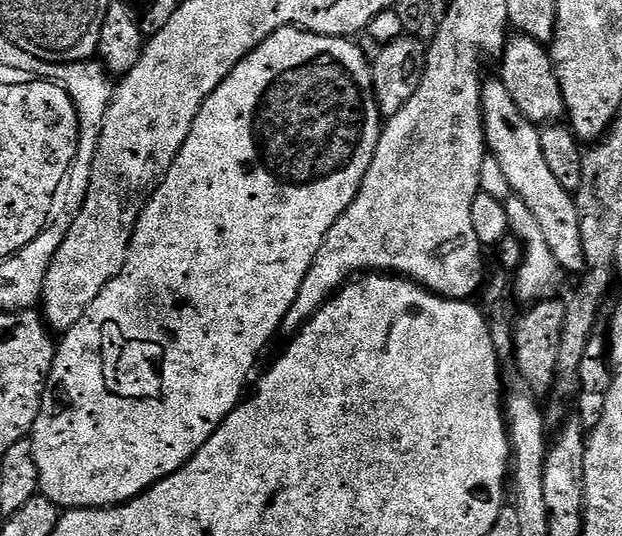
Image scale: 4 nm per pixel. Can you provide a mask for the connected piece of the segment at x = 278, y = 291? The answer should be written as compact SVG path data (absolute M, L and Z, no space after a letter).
M291 25L276 29L271 36L263 39L263 43L259 43L259 47L251 50L235 66L231 75L227 75L227 79L223 79L223 83L219 83L219 87L215 87L215 91L211 91L211 95L205 100L203 107L199 107L199 115L191 127L191 135L187 135L187 143L183 143L175 163L171 163L167 175L162 179L161 186L145 202L145 209L139 215L137 225L133 229L133 238L129 244L129 258L123 271L119 271L119 275L115 279L111 279L111 283L107 283L107 287L103 287L99 291L95 303L91 303L91 307L87 307L83 319L79 319L79 323L75 323L75 327L66 330L62 336L65 338L62 341L60 338L59 344L56 346L53 354L53 366L49 372L49 378L45 384L45 394L41 400L41 410L31 434L33 450L35 451L35 467L39 467L40 492L44 497L51 499L65 511L71 509L111 509L115 505L123 505L126 501L138 497L140 493L146 493L151 486L159 483L163 478L170 477L175 471L183 468L197 454L199 447L203 447L203 443L207 443L207 439L211 439L211 435L215 435L215 431L225 422L227 415L231 415L235 406L241 404L243 394L246 392L245 384L248 383L249 376L251 376L250 381L254 376L253 368L256 367L261 352L268 347L269 340L276 335L277 329L279 333L279 330L284 326L287 311L291 311L291 307L299 295L299 287L303 287L303 279L307 279L307 271L311 271L311 263L315 263L315 255L319 255L319 247L323 247L323 239L327 239L327 231L331 231L331 227L335 227L339 215L343 215L343 211L347 211L347 207L351 207L351 203L363 183L363 175L367 175L367 167L371 167L371 159L375 159L375 147L381 138L382 128L381 108L378 107L377 97L373 93L373 67L370 58L366 57L365 50L356 40L347 37L328 37L318 33L310 33L308 29L299 29Z

